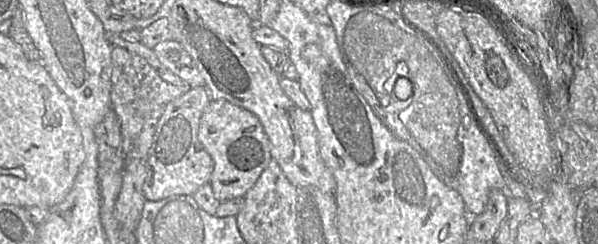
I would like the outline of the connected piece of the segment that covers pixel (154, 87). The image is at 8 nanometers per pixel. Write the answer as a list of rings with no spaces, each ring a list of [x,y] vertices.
[[[112,47],[111,60],[111,108],[121,124],[124,157],[146,161],[158,121],[166,105],[181,96],[183,89],[164,81],[144,58],[122,47]]]

